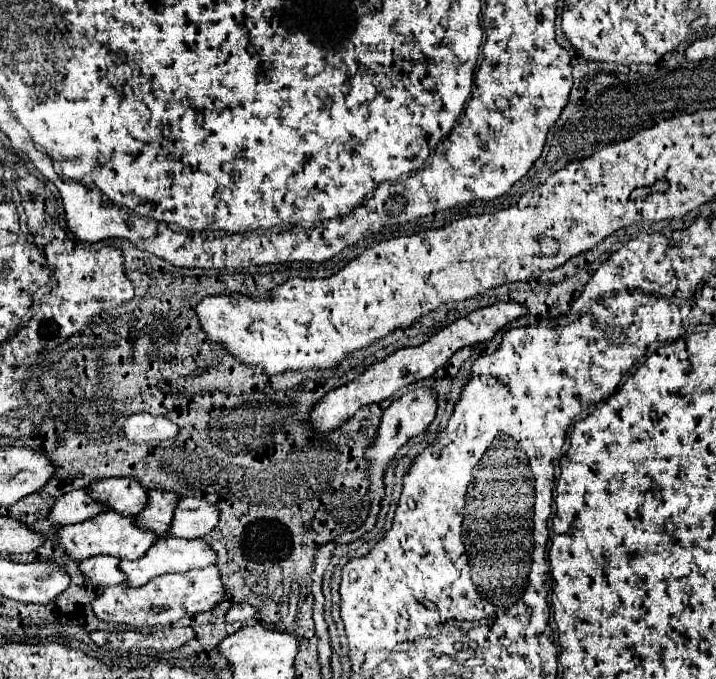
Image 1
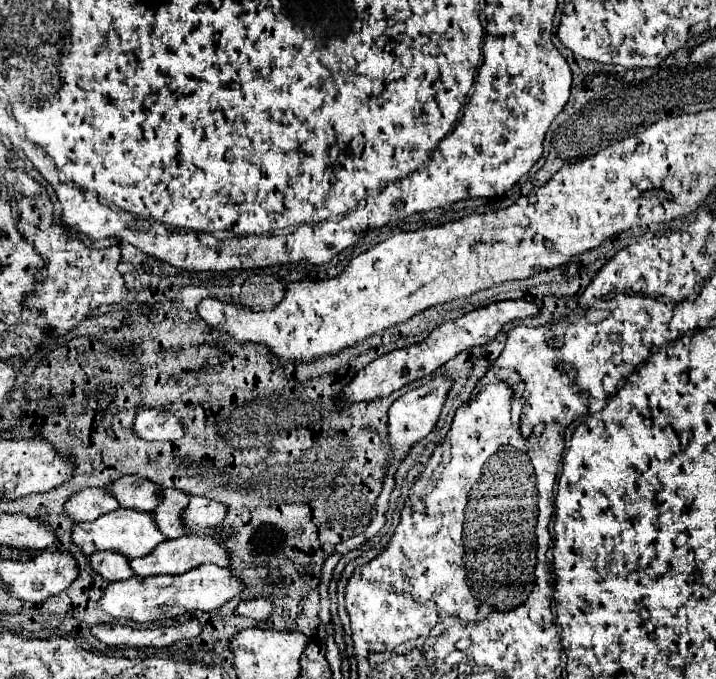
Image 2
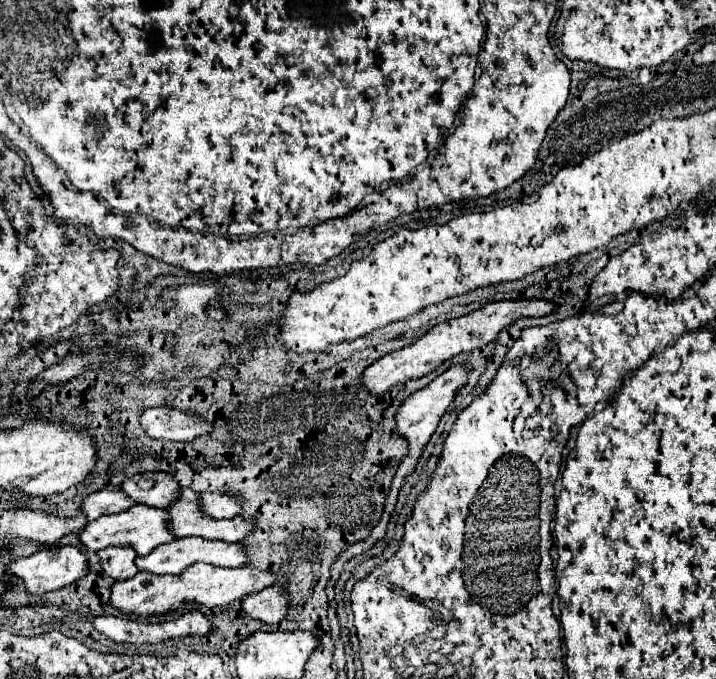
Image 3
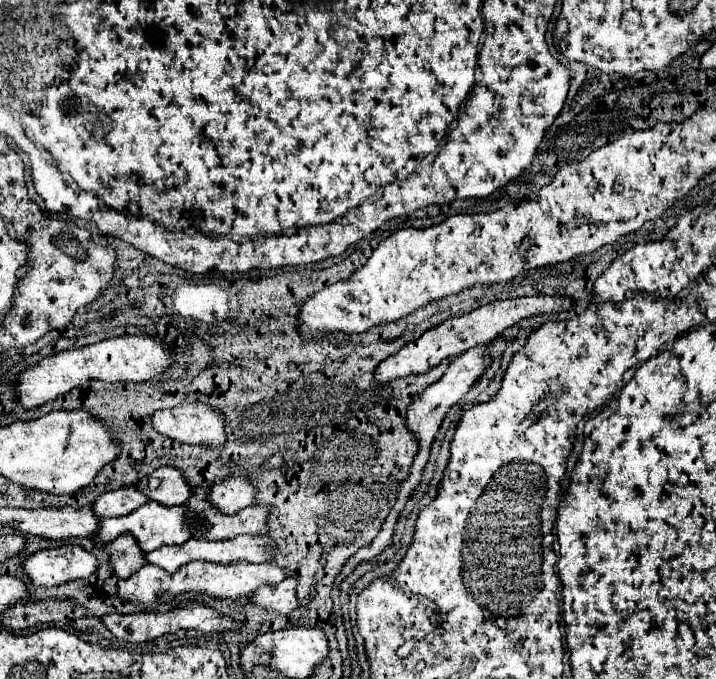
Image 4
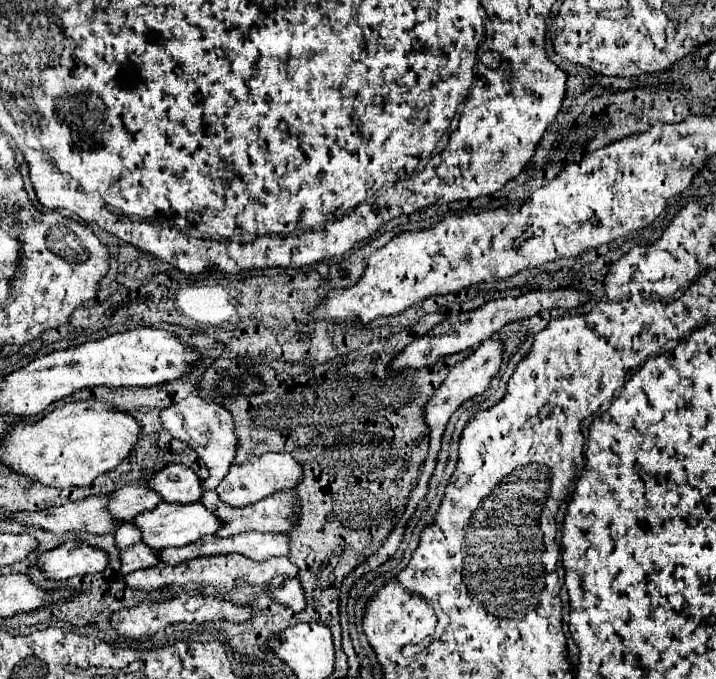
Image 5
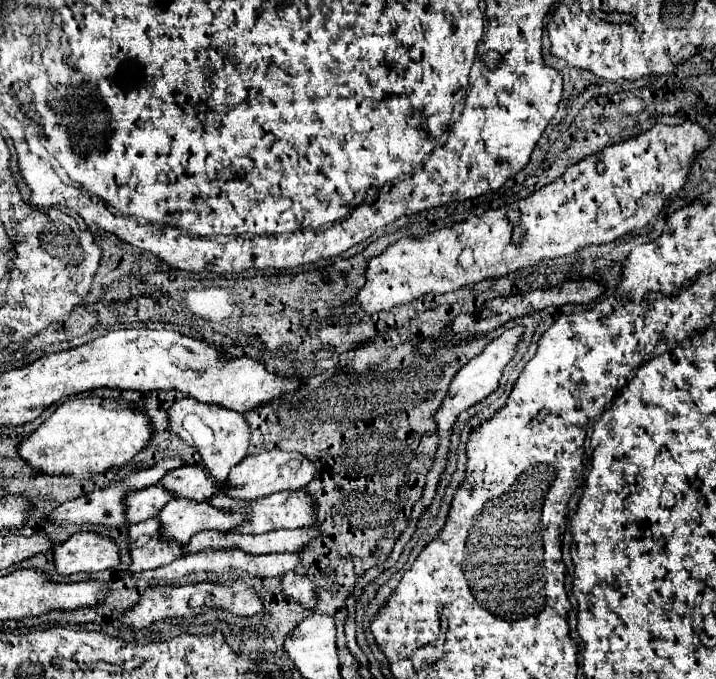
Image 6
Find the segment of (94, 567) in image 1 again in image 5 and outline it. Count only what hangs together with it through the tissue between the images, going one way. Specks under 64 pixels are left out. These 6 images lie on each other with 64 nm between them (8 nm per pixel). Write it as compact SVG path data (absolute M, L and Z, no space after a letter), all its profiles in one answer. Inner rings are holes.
M124 524L116 530L116 548L120 552L120 574L122 576L134 570L158 564L156 552L150 550L140 540L140 532L136 532L136 528L130 528L130 524Z

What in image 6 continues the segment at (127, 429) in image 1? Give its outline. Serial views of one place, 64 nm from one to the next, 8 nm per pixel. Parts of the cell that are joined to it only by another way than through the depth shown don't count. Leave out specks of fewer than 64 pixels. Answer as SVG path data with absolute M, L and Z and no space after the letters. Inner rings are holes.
M186 396L168 410L168 422L170 428L202 456L206 472L214 480L226 480L230 468L244 460L244 456L248 454L250 428L238 412L220 408L218 404L204 404L192 400L192 396Z

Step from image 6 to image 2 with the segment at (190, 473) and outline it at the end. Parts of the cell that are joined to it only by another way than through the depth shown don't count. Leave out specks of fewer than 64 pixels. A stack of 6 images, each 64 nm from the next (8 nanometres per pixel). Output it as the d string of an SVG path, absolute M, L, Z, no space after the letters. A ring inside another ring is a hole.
M122 476L106 486L116 496L120 508L134 508L138 512L150 512L158 504L158 486L140 476Z

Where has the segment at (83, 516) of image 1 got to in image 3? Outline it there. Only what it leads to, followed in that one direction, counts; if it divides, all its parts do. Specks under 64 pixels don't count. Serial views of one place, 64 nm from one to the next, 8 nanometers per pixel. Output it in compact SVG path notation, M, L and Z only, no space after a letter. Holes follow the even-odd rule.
M98 490L86 496L86 500L80 504L80 514L84 514L88 520L96 520L104 514L116 514L128 510L128 506L134 504L136 502L128 500L120 490Z

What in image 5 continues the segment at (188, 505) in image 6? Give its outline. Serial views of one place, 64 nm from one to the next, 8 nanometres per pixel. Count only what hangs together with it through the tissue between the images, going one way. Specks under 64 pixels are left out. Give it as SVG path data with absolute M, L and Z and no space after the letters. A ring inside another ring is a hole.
M160 502L156 508L152 508L148 512L140 512L138 516L134 516L134 520L130 520L130 524L142 532L144 544L152 550L160 550L160 548L168 548L168 546L186 546L188 542L200 540L202 536L208 536L208 534L214 534L220 528L218 518L198 502L196 504Z

